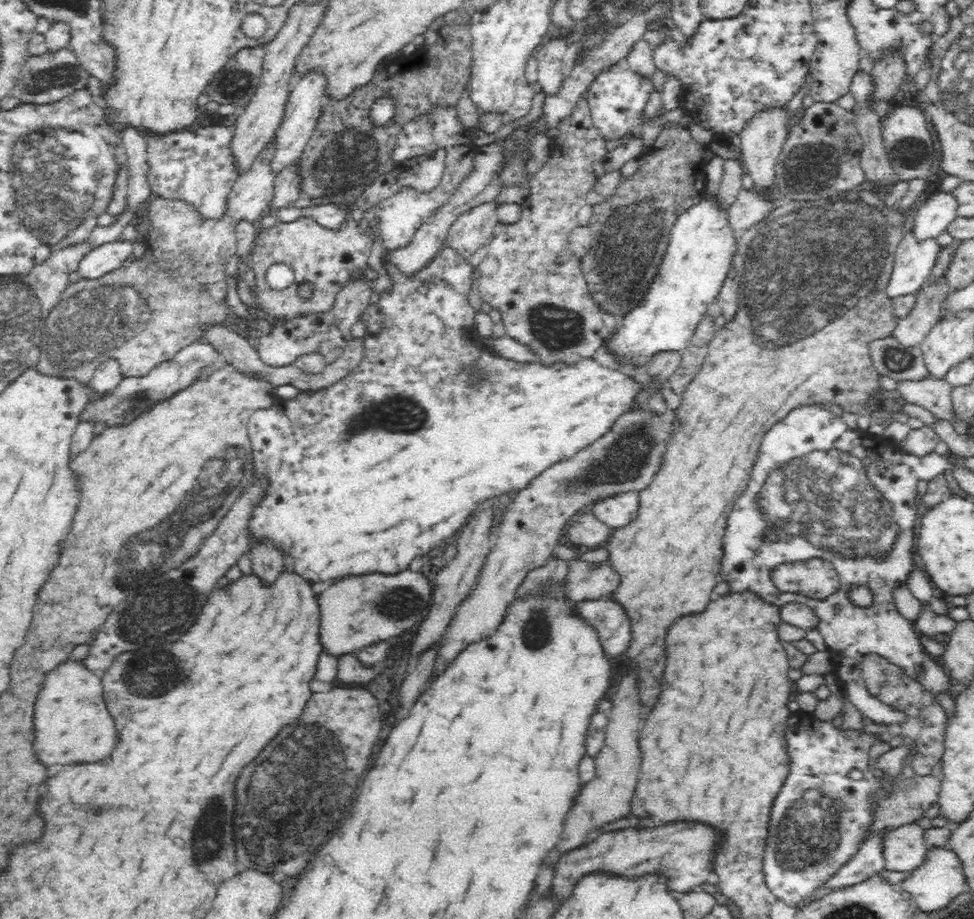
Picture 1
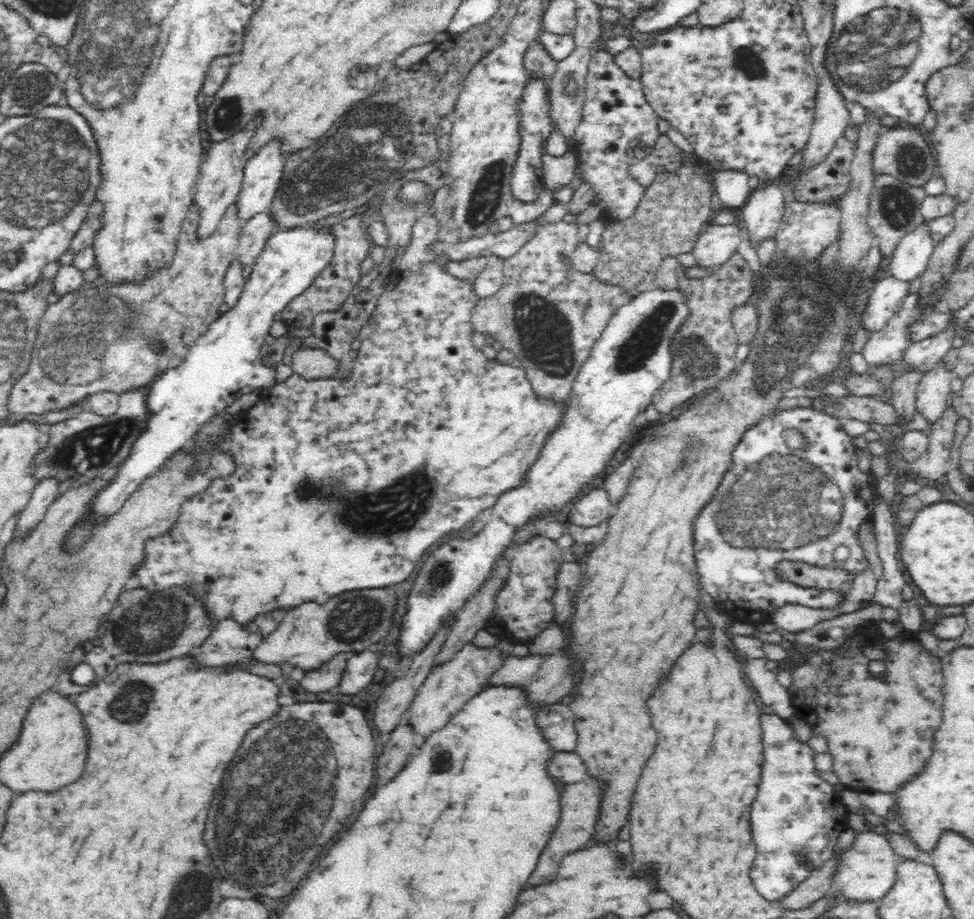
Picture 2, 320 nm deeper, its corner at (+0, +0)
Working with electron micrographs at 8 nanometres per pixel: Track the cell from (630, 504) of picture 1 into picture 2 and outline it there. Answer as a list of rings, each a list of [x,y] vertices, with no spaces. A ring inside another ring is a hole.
[[[596,488],[574,502],[570,522],[585,527],[600,525],[609,520],[616,508],[617,503],[612,502],[608,491]]]

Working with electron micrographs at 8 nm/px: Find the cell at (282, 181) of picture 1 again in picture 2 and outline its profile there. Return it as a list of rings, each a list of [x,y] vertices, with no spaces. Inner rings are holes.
[[[258,212],[256,216],[250,217],[250,220],[244,222],[238,249],[234,257],[238,257],[244,266],[253,266],[266,242],[270,239],[272,230],[279,228],[279,224],[271,212]]]

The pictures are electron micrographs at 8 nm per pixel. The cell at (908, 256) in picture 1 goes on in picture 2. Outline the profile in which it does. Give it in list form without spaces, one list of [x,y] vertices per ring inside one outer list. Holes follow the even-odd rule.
[[[888,276],[879,280],[866,303],[866,314],[862,323],[869,332],[880,330],[898,310],[902,299],[910,290],[910,280],[899,280]]]

